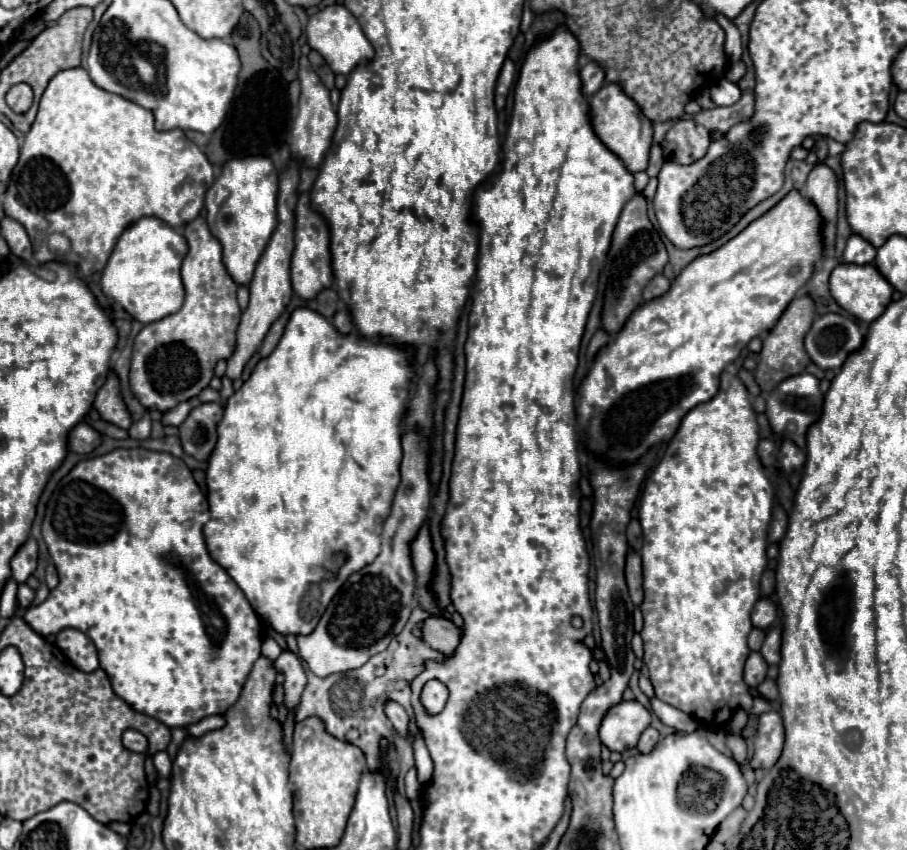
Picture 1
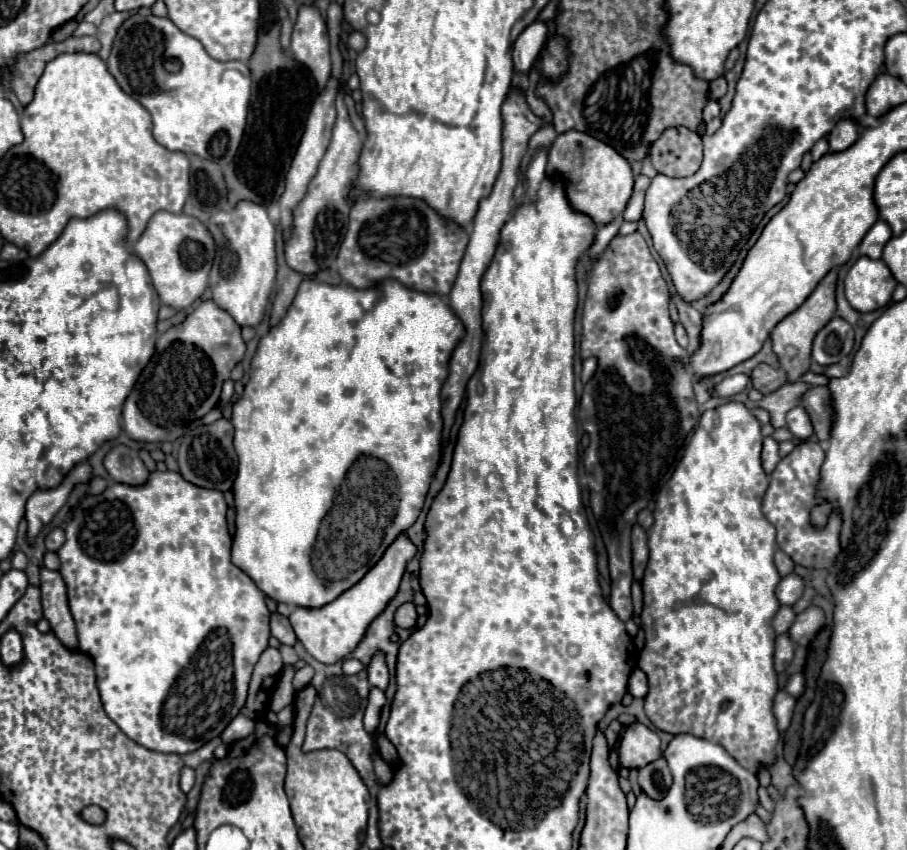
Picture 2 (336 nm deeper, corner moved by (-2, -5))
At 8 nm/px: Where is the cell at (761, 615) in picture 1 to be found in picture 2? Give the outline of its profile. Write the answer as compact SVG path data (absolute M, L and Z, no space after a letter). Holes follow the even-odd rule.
M793 572L785 578L781 578L781 582L777 586L777 598L781 604L795 604L801 598L803 588L805 588L803 580Z

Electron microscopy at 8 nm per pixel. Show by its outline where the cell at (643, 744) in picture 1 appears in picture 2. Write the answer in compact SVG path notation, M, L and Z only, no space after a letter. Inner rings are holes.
M659 758L639 768L639 786L653 800L665 798L667 790L671 788L671 772L667 768L665 758Z

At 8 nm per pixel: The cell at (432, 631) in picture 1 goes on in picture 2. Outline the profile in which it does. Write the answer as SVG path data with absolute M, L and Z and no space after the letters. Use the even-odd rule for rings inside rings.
M411 602L407 604L401 604L397 610L395 610L395 624L399 628L413 628L417 622L417 612L415 612L415 606Z

